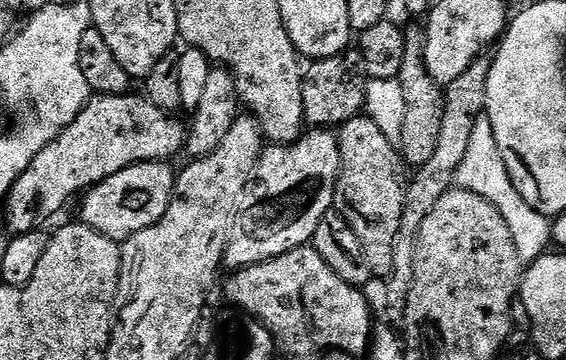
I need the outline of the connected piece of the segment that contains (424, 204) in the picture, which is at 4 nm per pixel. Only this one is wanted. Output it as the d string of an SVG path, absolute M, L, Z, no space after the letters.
M484 54L451 84L446 85L443 98L443 117L441 118L441 134L437 150L433 150L433 158L429 162L418 165L419 172L410 177L407 186L407 197L401 214L401 230L397 230L397 238L393 242L393 266L391 275L386 277L387 284L387 316L388 321L402 321L407 309L409 290L413 286L413 262L415 261L415 239L421 230L421 222L425 222L425 214L437 206L441 194L449 191L455 182L457 166L461 166L465 158L465 149L469 147L469 137L473 134L473 122L484 115L487 102L487 83L492 57Z

